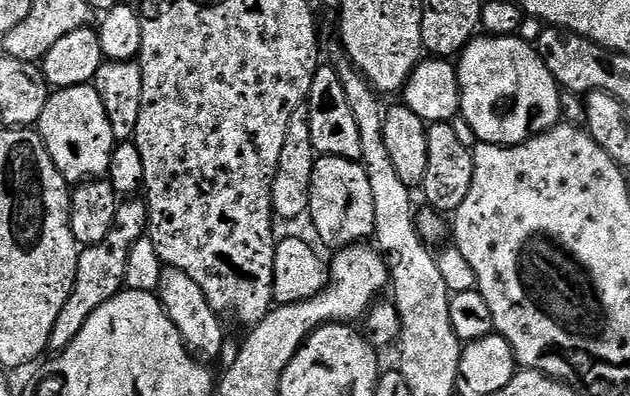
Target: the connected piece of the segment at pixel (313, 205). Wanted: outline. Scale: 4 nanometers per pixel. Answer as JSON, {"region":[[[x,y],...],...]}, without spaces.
{"region":[[[331,155],[319,156],[313,167],[312,189],[310,190],[308,219],[311,219],[313,227],[322,244],[331,251],[346,249],[346,246],[360,241],[369,240],[375,229],[375,206],[372,200],[372,185],[368,182],[368,175],[361,162],[353,159],[332,157]]]}

